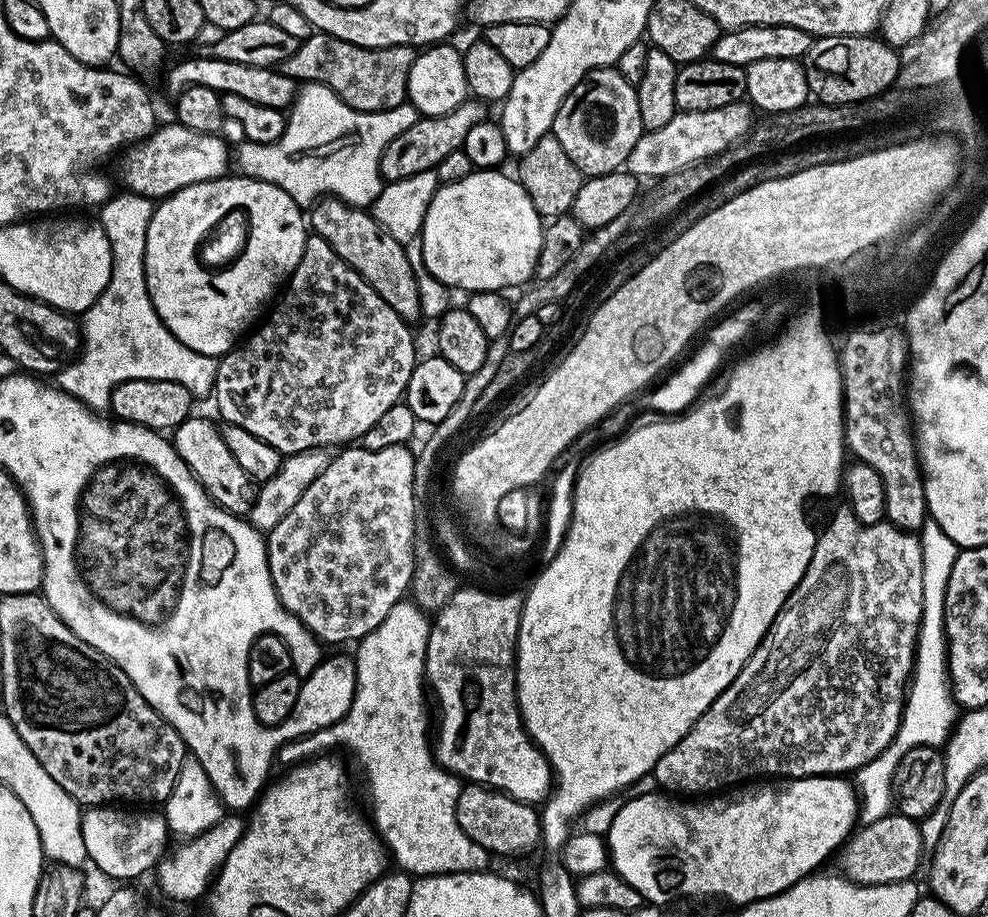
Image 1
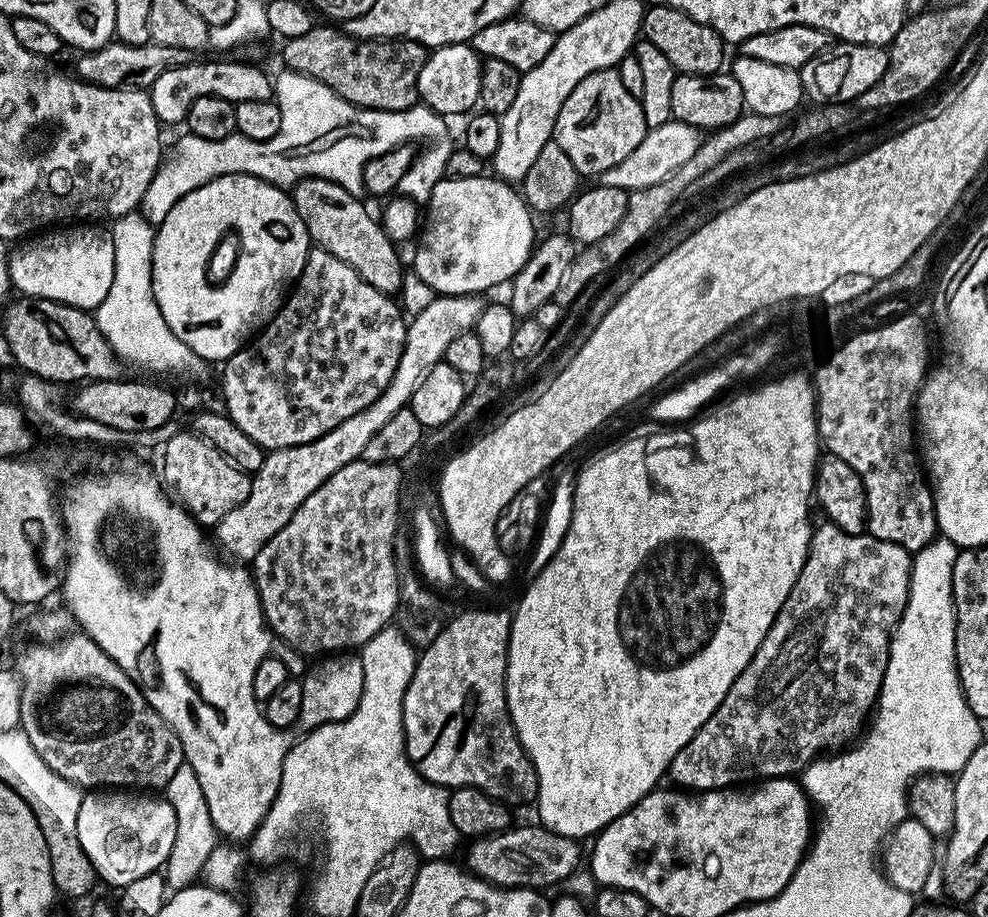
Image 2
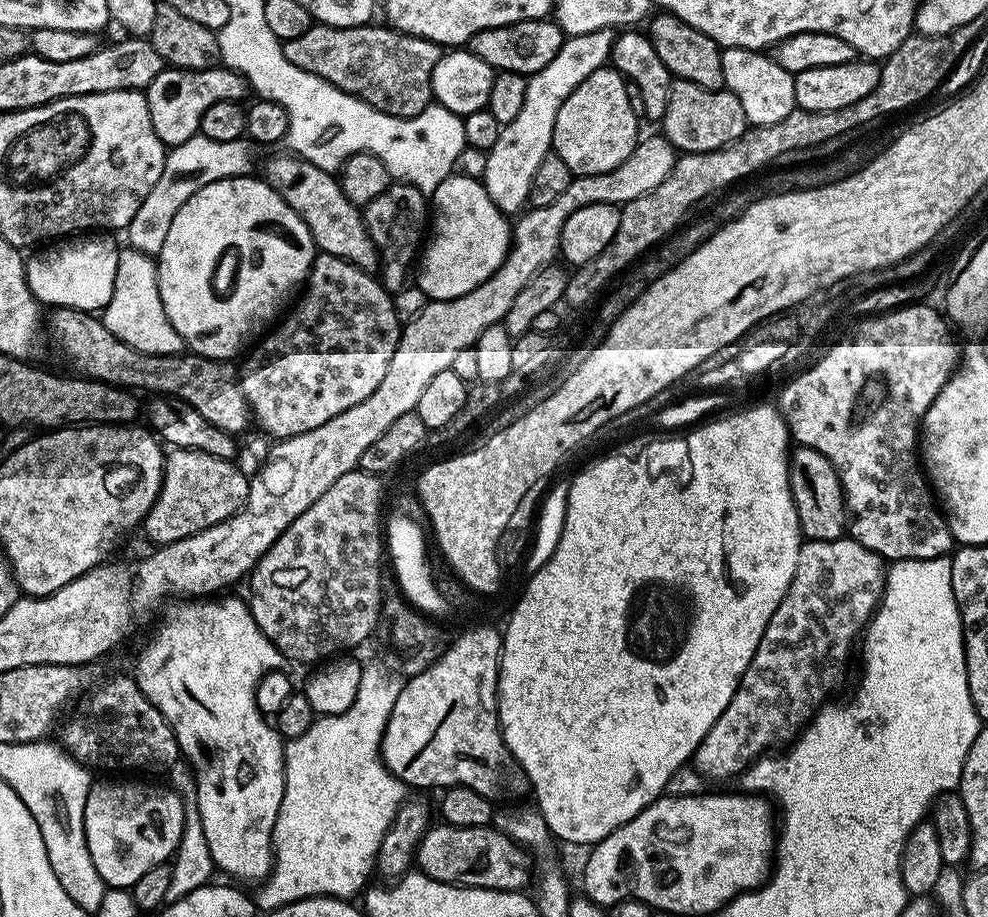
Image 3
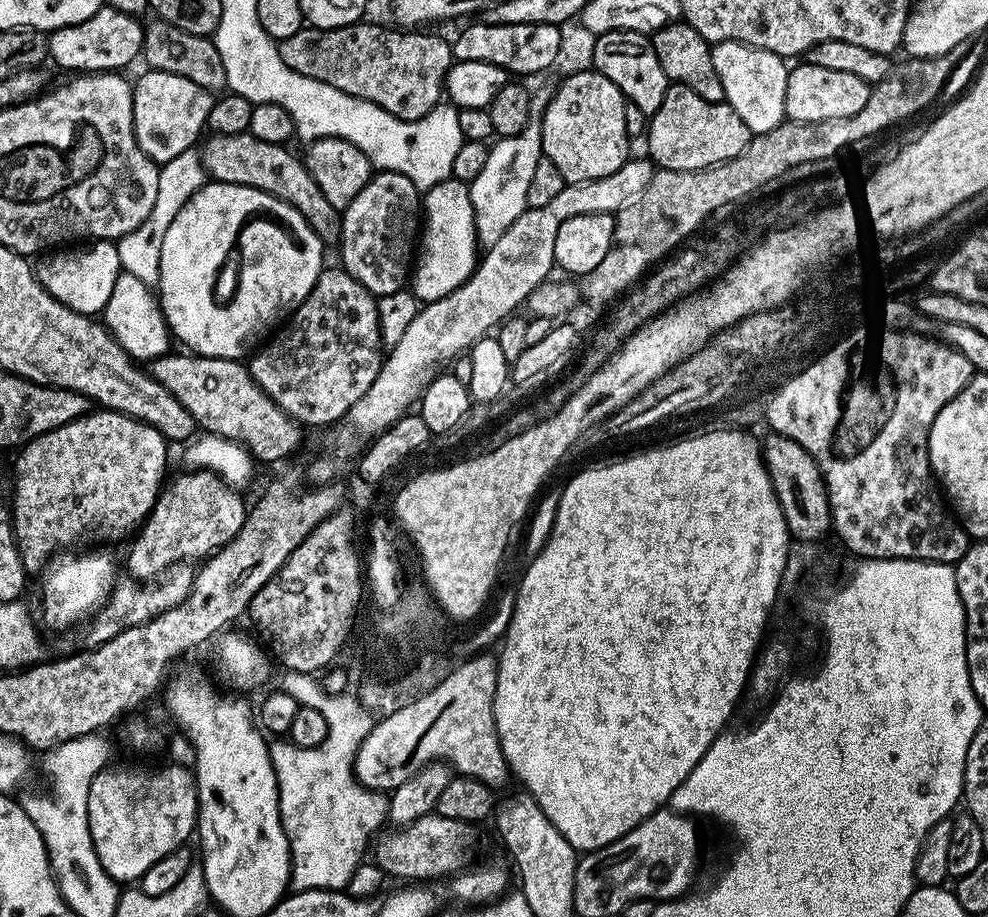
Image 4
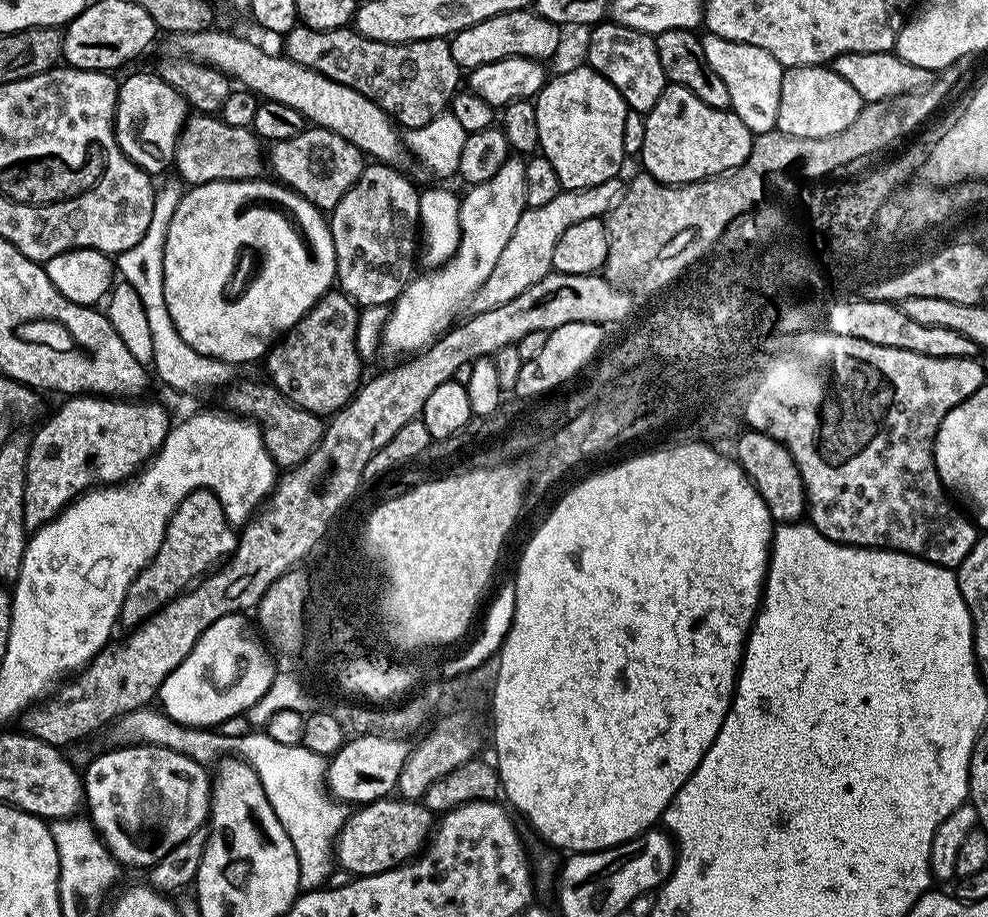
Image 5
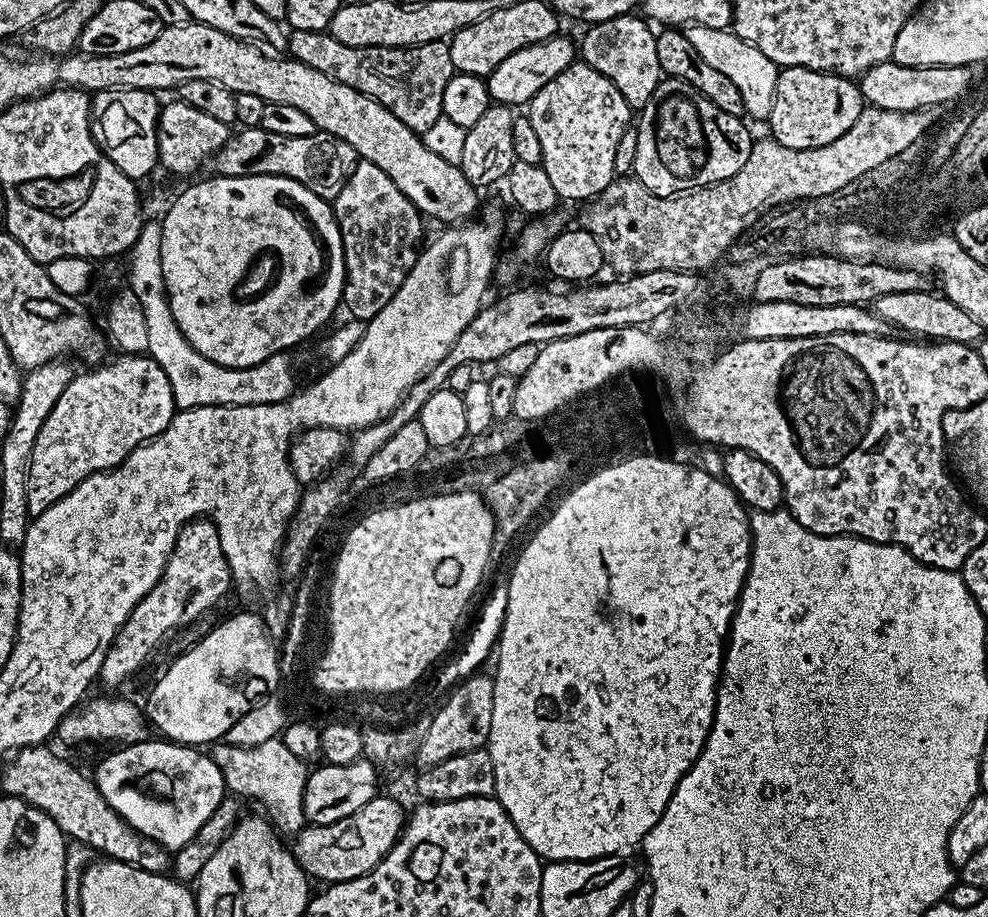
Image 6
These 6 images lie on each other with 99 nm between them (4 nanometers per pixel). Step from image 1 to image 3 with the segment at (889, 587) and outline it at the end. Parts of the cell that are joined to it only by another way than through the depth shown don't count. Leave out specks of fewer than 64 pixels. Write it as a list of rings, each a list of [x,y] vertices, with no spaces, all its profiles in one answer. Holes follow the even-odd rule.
[[[854,539],[804,540],[801,543],[798,566],[790,590],[786,590],[786,598],[782,598],[778,610],[774,610],[774,618],[770,618],[762,642],[758,642],[758,650],[746,674],[742,674],[734,698],[730,698],[730,706],[722,710],[718,722],[710,726],[710,734],[706,734],[698,746],[694,767],[701,777],[709,776],[712,780],[739,777],[748,765],[755,764],[761,756],[781,746],[791,744],[804,731],[804,725],[829,699],[828,691],[839,682],[840,671],[844,668],[843,656],[851,650],[855,640],[857,643],[881,604],[885,579],[884,557],[874,554],[874,550],[866,550],[866,546]]]

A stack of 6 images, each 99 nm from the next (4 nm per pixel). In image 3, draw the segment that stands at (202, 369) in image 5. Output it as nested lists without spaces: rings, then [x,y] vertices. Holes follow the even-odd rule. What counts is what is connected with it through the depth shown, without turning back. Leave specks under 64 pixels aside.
[[[199,134],[191,136],[181,144],[171,145],[164,158],[162,174],[158,182],[154,182],[154,190],[146,194],[142,206],[138,206],[138,214],[130,218],[126,229],[128,240],[132,243],[129,245],[149,258],[159,257],[162,242],[166,242],[166,230],[170,230],[170,222],[174,214],[178,214],[180,207],[191,196],[198,194],[202,186],[210,186],[210,182],[218,182],[231,176],[249,175],[253,171],[251,150],[253,151],[243,139],[214,142]]]

